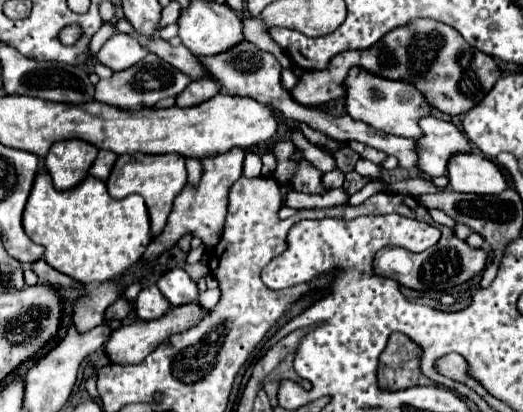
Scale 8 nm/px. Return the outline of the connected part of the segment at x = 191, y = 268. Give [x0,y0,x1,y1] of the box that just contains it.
[184,263,209,282]

